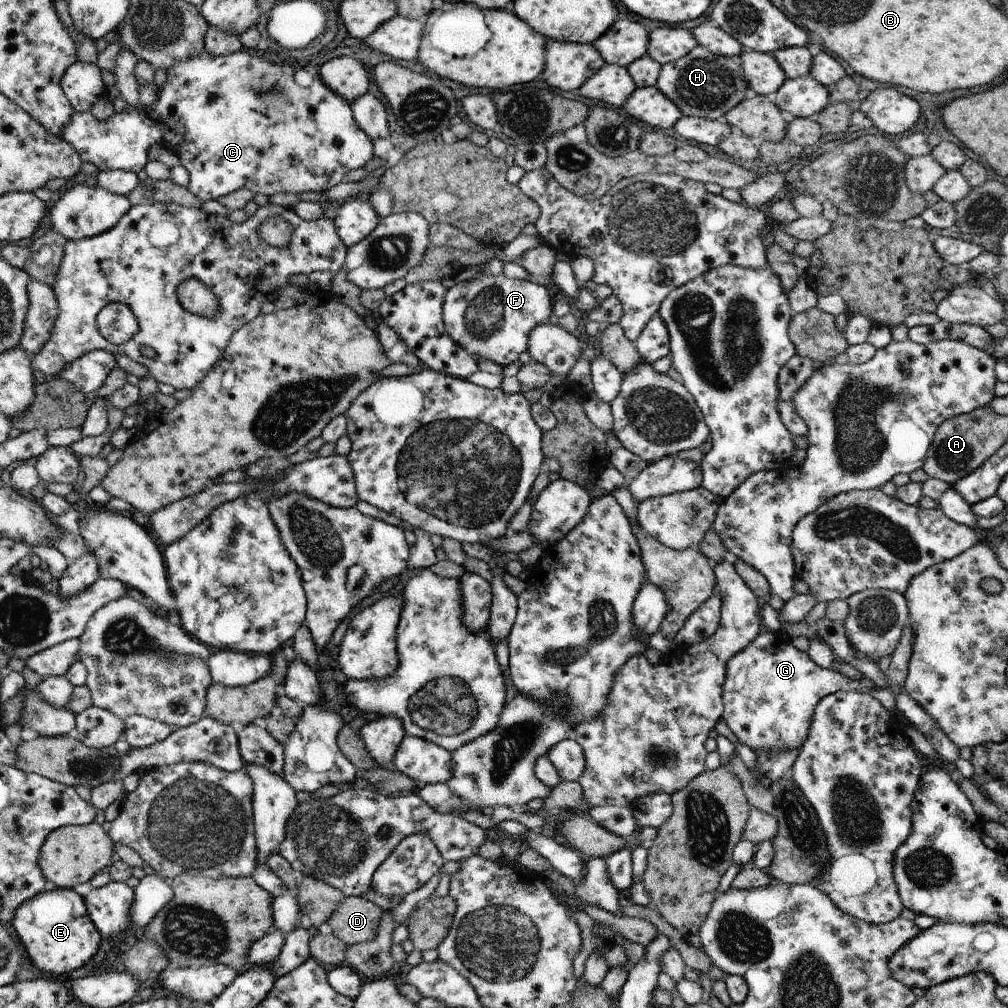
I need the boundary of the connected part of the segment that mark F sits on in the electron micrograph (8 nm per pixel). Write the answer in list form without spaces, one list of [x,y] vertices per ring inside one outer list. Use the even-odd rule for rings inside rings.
[[[505,275],[481,276],[474,280],[459,282],[445,296],[444,320],[446,330],[454,342],[466,348],[474,358],[488,358],[502,368],[518,361],[522,352],[529,349],[529,333],[540,324],[550,324],[552,314],[551,294],[544,286],[523,279],[512,279]]]

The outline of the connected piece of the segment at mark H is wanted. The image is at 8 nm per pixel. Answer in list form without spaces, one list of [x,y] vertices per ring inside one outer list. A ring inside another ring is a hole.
[[[700,45],[676,62],[662,65],[655,87],[674,101],[686,116],[710,120],[724,119],[725,114],[736,108],[742,100],[756,96],[746,81],[741,57],[718,56]]]

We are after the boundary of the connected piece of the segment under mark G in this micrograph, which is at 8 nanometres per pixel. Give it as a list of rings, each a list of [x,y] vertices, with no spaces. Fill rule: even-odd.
[[[763,630],[748,648],[730,660],[730,676],[726,676],[726,716],[722,716],[738,742],[753,752],[768,750],[770,754],[790,752],[804,746],[810,722],[818,702],[834,692],[856,690],[864,695],[874,691],[875,684],[864,677],[851,680],[840,672],[817,666],[806,652],[792,645],[782,630]]]

